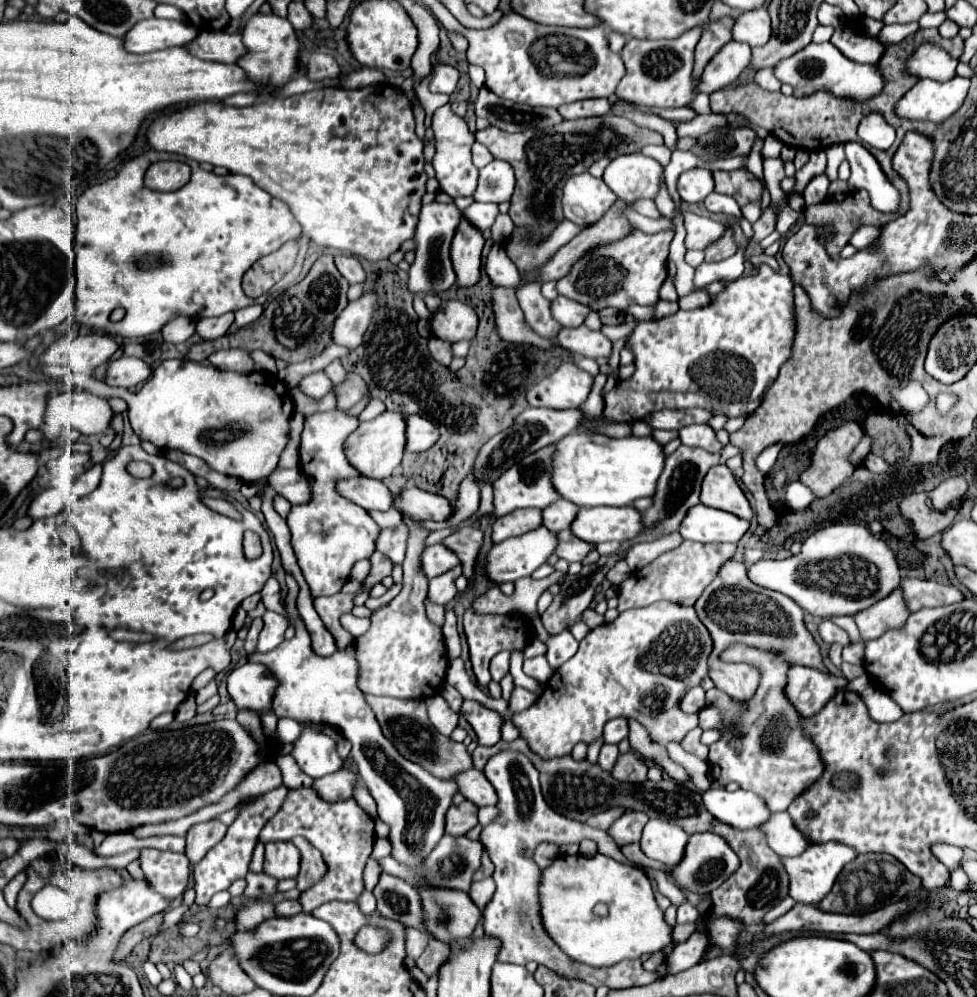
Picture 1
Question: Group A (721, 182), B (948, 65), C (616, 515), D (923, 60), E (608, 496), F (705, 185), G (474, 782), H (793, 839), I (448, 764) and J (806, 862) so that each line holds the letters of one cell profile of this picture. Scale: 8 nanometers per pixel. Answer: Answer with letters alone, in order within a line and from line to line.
A
B D
C
E
F
G
H
I
J

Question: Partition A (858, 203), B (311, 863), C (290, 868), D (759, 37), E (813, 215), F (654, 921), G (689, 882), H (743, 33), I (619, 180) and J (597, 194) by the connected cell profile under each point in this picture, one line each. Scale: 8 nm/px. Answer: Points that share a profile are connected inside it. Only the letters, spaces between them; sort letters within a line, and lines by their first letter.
A E
B
C
D H
F
G
I
J

